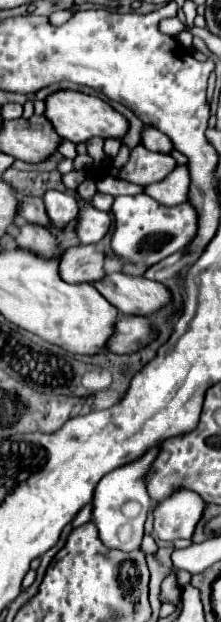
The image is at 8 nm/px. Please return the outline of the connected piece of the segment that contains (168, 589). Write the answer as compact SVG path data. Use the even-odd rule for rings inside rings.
M170 572L170 574L164 578L164 582L162 582L162 588L160 588L160 602L162 602L162 604L170 602L170 604L178 606L180 594L182 594L182 588L180 588L178 582L176 582L176 574Z

